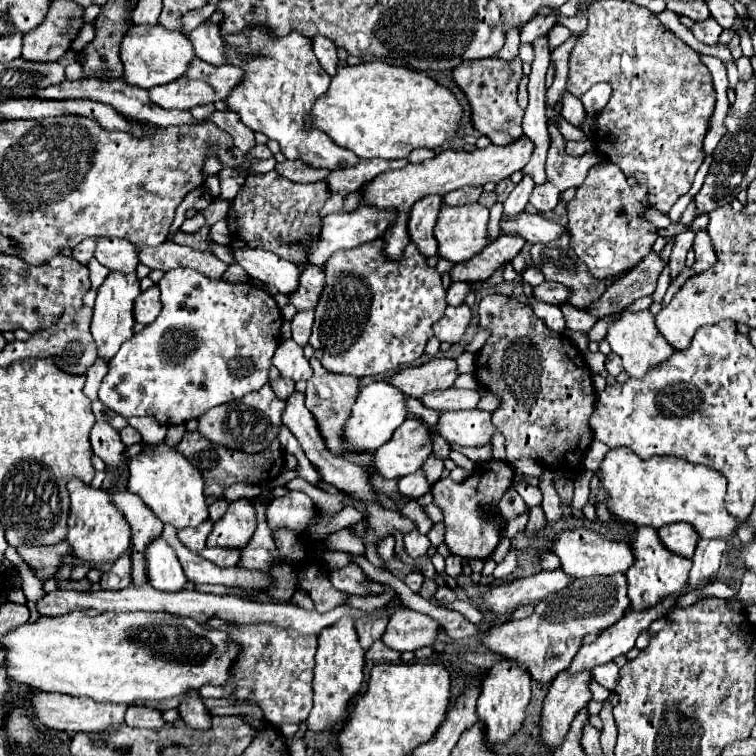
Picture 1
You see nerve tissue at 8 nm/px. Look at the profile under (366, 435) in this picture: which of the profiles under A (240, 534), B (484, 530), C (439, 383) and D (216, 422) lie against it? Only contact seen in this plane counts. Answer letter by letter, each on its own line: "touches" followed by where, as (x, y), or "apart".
A: apart
B: apart
C: touches (394, 386)
D: apart

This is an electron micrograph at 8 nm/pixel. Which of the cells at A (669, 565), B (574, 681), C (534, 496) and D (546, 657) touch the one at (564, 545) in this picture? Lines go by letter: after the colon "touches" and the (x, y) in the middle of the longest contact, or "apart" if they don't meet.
A: touches (632, 555)
B: apart
C: apart
D: touches (599, 575)

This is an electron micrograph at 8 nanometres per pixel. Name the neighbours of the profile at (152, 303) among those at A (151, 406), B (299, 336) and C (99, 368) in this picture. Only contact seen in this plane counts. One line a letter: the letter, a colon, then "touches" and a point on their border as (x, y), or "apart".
A: touches (160, 308)
B: apart
C: apart

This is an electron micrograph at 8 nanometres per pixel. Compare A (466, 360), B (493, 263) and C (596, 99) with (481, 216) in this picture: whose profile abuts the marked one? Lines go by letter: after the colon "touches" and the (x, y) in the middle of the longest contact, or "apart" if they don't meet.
A: apart
B: touches (473, 255)
C: apart

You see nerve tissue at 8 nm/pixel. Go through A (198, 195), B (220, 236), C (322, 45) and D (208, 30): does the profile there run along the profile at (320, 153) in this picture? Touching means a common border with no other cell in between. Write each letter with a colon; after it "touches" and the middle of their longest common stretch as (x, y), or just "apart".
A: apart
B: apart
C: touches (318, 60)
D: touches (223, 48)

